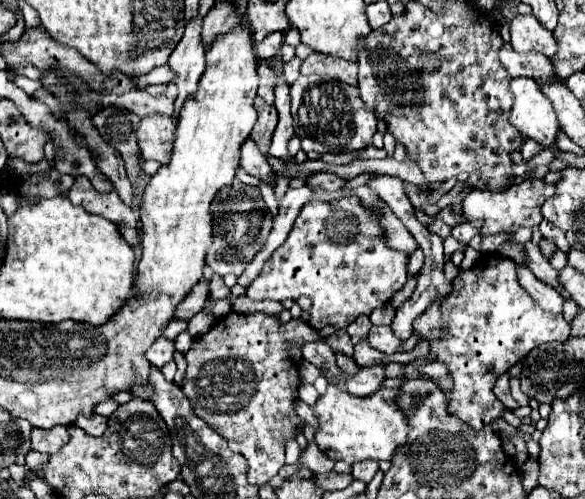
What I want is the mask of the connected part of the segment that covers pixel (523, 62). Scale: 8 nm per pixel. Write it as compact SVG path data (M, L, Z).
M504 42L500 46L498 56L510 76L528 76L528 78L540 78L540 80L554 78L552 64L544 54L538 54L538 52L518 54L508 42Z

